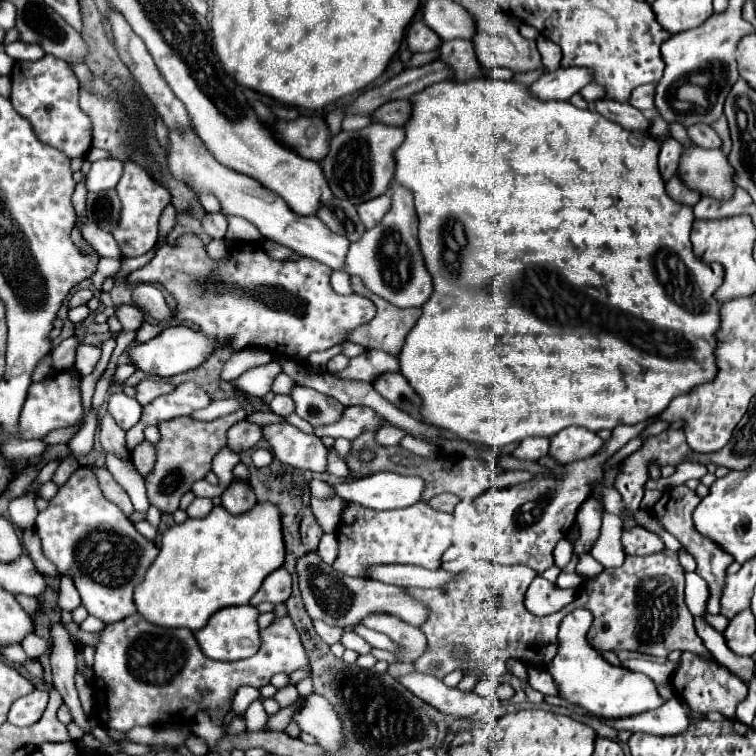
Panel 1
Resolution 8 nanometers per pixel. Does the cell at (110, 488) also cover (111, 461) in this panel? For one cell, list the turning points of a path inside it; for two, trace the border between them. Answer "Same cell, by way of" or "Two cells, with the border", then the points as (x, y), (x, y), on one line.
Two cells, with the border (106, 466), (118, 482), (118, 485), (130, 496), (135, 511)

